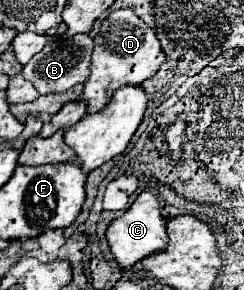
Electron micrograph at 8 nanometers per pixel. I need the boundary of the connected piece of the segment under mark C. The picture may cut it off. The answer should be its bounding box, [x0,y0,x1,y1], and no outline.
[107,191,169,269]

